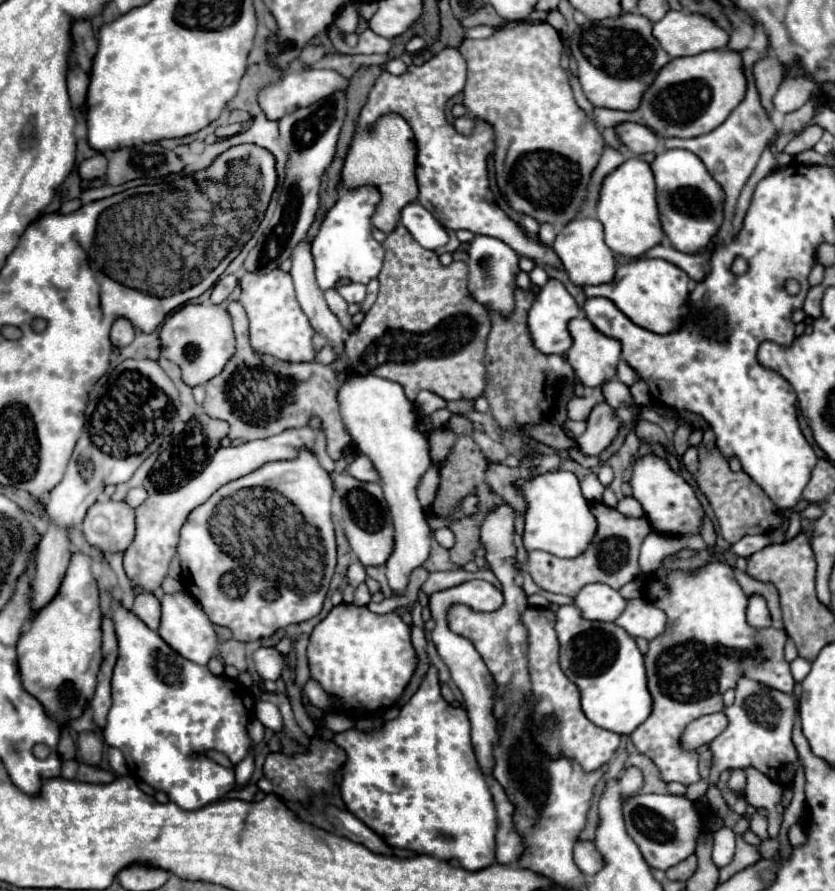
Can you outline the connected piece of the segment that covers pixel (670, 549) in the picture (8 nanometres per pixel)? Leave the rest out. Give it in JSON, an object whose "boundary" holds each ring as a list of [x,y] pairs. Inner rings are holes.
{"boundary":[[[651,532],[645,538],[641,554],[639,554],[639,570],[641,570],[641,574],[653,574],[661,566],[665,556],[675,554],[675,552],[683,549],[702,550],[710,549],[710,547],[703,542],[703,538],[699,534],[675,538],[675,536],[661,536],[661,534]]]}

